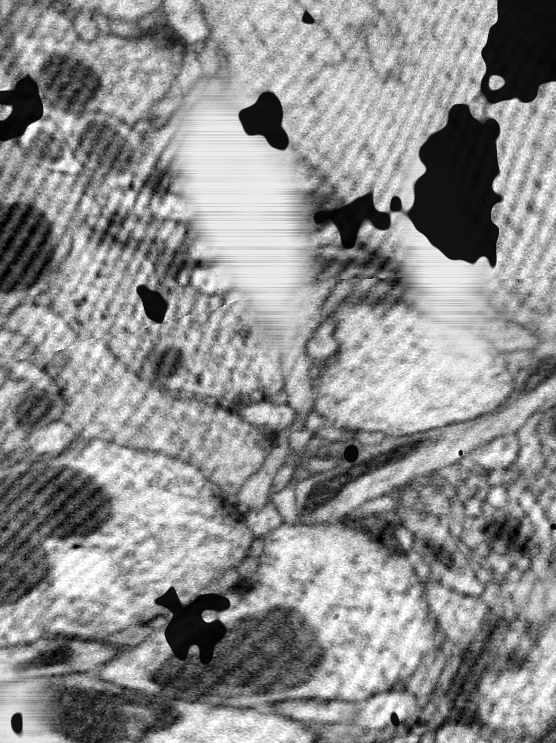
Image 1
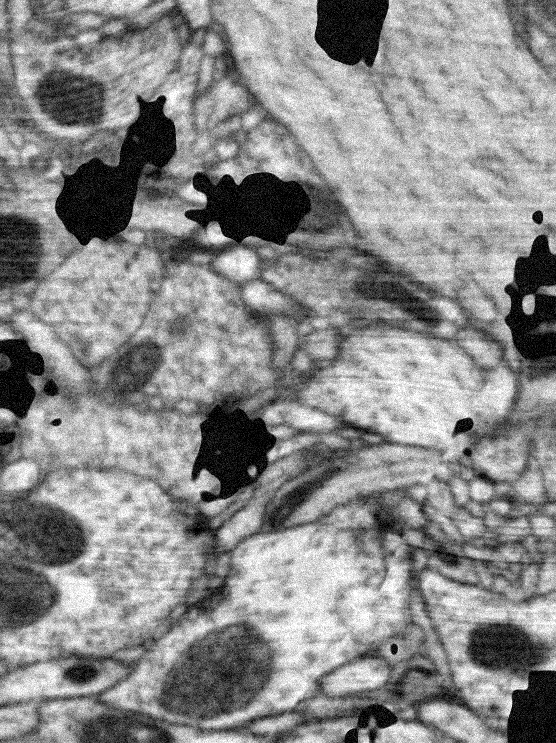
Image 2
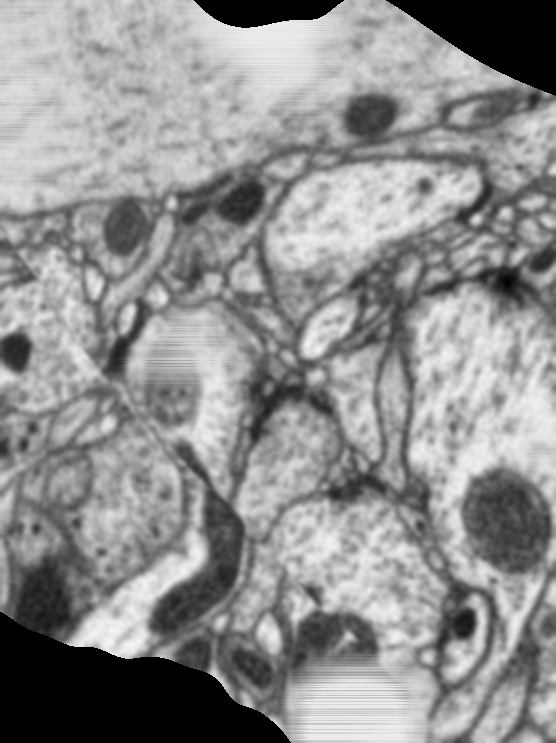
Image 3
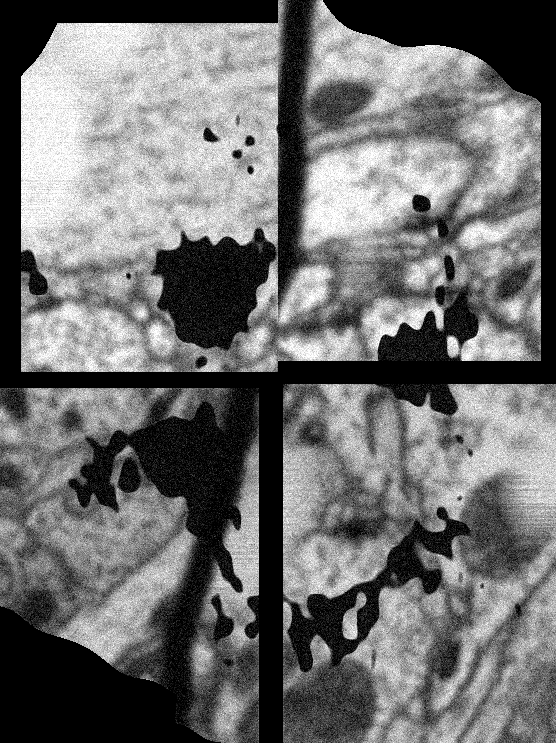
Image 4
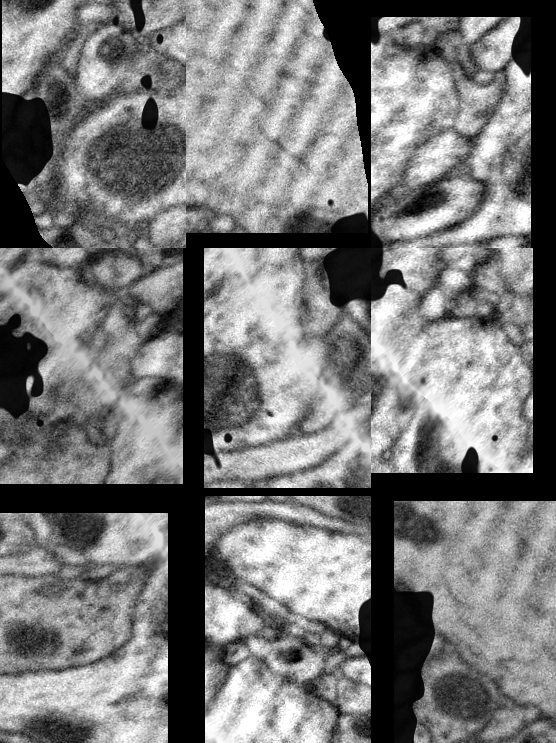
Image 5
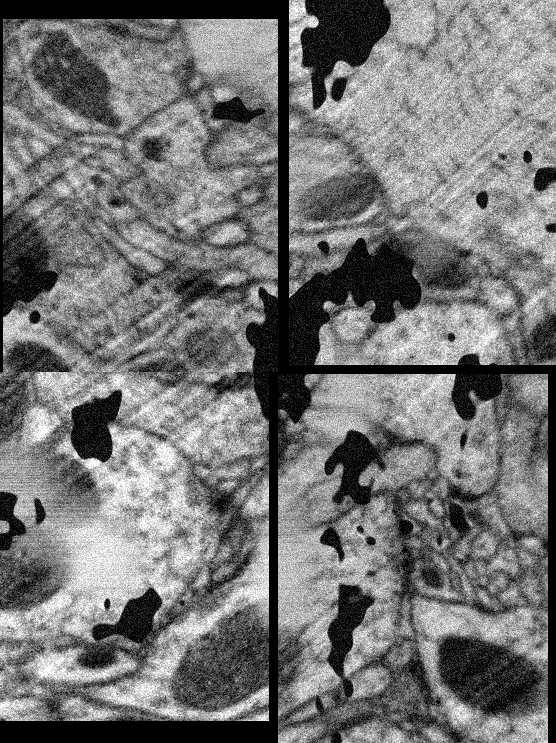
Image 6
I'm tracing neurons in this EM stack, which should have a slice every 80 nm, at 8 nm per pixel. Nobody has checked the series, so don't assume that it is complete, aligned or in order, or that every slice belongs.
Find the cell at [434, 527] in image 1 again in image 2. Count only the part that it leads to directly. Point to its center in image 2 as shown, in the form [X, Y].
[447, 560]

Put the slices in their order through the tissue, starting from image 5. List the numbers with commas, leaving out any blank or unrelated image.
5, 4, 3, 6, 2, 1

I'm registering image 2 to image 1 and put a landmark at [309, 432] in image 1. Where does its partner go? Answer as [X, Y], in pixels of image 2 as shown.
[297, 429]

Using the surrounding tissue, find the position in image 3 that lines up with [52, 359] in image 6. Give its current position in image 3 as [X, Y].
[177, 598]

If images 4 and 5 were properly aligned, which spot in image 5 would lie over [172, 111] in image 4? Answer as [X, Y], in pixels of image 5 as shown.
[547, 534]

